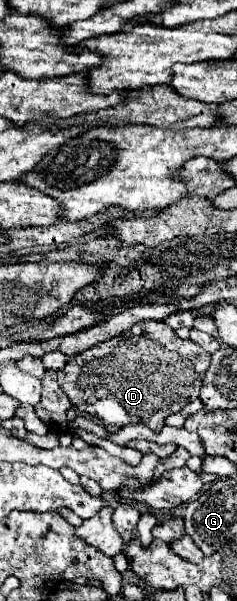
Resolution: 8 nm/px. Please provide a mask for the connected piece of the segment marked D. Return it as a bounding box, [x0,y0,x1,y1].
[58,319,210,431]

